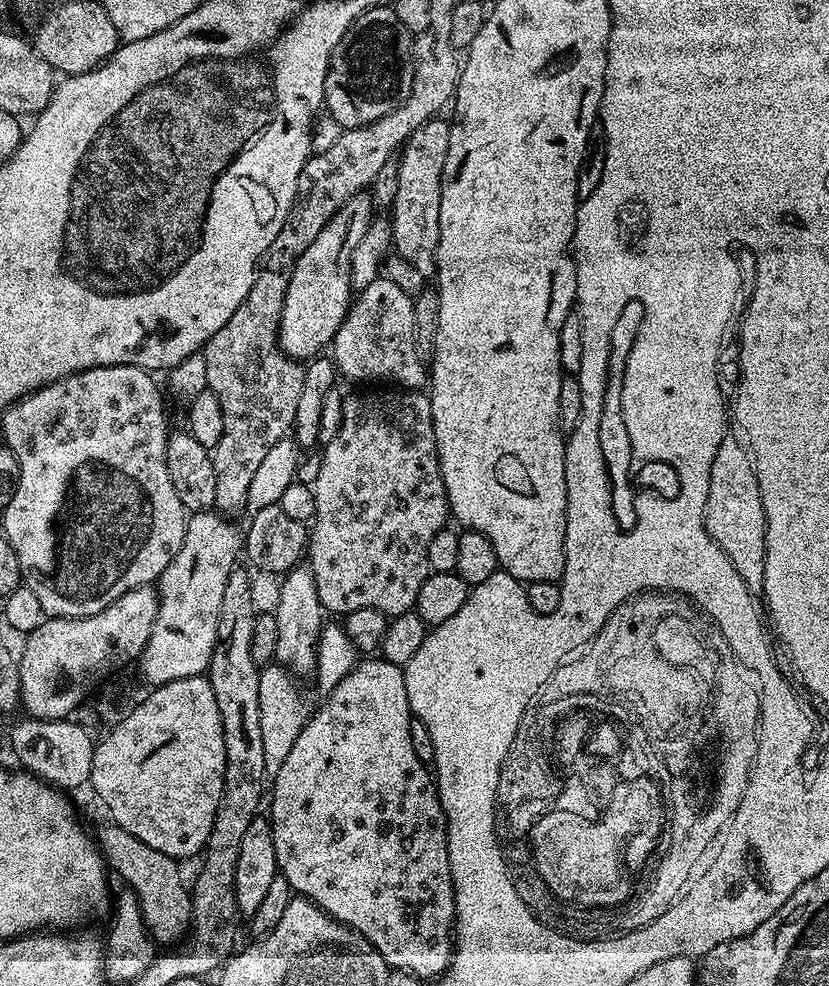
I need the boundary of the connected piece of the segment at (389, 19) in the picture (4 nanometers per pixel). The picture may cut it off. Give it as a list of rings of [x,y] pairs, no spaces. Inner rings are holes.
[[[381,6],[371,8],[355,20],[346,30],[342,42],[334,46],[334,54],[330,54],[330,62],[326,70],[326,82],[324,83],[324,108],[327,115],[341,124],[344,130],[349,128],[361,128],[370,122],[378,122],[390,110],[394,110],[408,97],[412,89],[412,41],[413,33],[398,22],[395,11],[391,7]]]

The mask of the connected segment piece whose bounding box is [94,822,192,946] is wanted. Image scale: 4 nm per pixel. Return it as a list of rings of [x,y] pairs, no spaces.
[[[115,822],[107,823],[94,832],[94,839],[107,867],[115,875],[117,872],[128,883],[125,885],[135,892],[144,925],[157,945],[179,945],[192,927],[192,894],[186,880],[184,884],[181,865],[175,856],[167,856],[162,854],[162,850],[154,850],[154,846],[146,846],[146,842],[134,838],[134,834],[122,830],[122,826]]]

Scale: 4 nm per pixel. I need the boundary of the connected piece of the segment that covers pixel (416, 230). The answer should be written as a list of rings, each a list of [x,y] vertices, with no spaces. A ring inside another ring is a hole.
[[[444,118],[427,120],[404,143],[398,159],[398,194],[390,209],[392,242],[395,255],[406,258],[418,274],[426,278],[435,277],[436,251],[440,227],[438,210],[442,206],[442,174],[446,166],[446,150],[450,150],[451,123]]]

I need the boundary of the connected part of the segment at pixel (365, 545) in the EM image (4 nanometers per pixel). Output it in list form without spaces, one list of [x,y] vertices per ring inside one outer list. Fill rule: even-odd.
[[[384,390],[388,392],[368,392],[365,396],[348,396],[340,408],[340,429],[328,440],[324,448],[324,457],[320,460],[320,469],[314,479],[316,493],[316,514],[310,524],[310,535],[306,549],[306,564],[314,574],[314,586],[318,588],[318,598],[325,613],[340,612],[347,614],[354,610],[373,608],[382,610],[391,618],[398,614],[406,614],[416,607],[418,590],[422,590],[422,582],[430,575],[428,567],[428,551],[430,542],[438,530],[446,527],[450,520],[446,486],[442,482],[442,470],[438,462],[436,435],[432,425],[432,401],[420,390]]]

